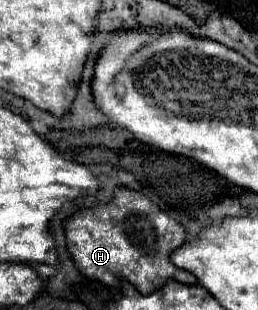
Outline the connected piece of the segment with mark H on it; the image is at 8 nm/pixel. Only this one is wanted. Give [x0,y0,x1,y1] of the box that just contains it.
[64,186,196,294]

